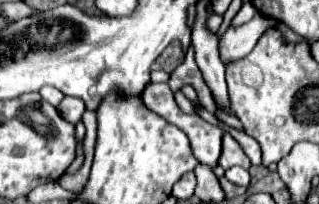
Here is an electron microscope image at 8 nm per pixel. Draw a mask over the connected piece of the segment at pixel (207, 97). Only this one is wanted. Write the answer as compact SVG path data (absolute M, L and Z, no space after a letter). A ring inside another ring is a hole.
M190 46L190 50L188 50L188 54L186 54L186 60L170 74L170 80L168 80L168 86L170 86L172 92L178 92L184 84L192 84L192 86L196 88L198 100L202 102L202 106L204 106L208 112L212 112L216 120L222 123L215 115L216 106L214 106L214 102L212 102L212 94L210 94L206 82L202 80L202 74L200 74L200 70L198 70L198 66L196 66L196 62L194 62L192 46Z

